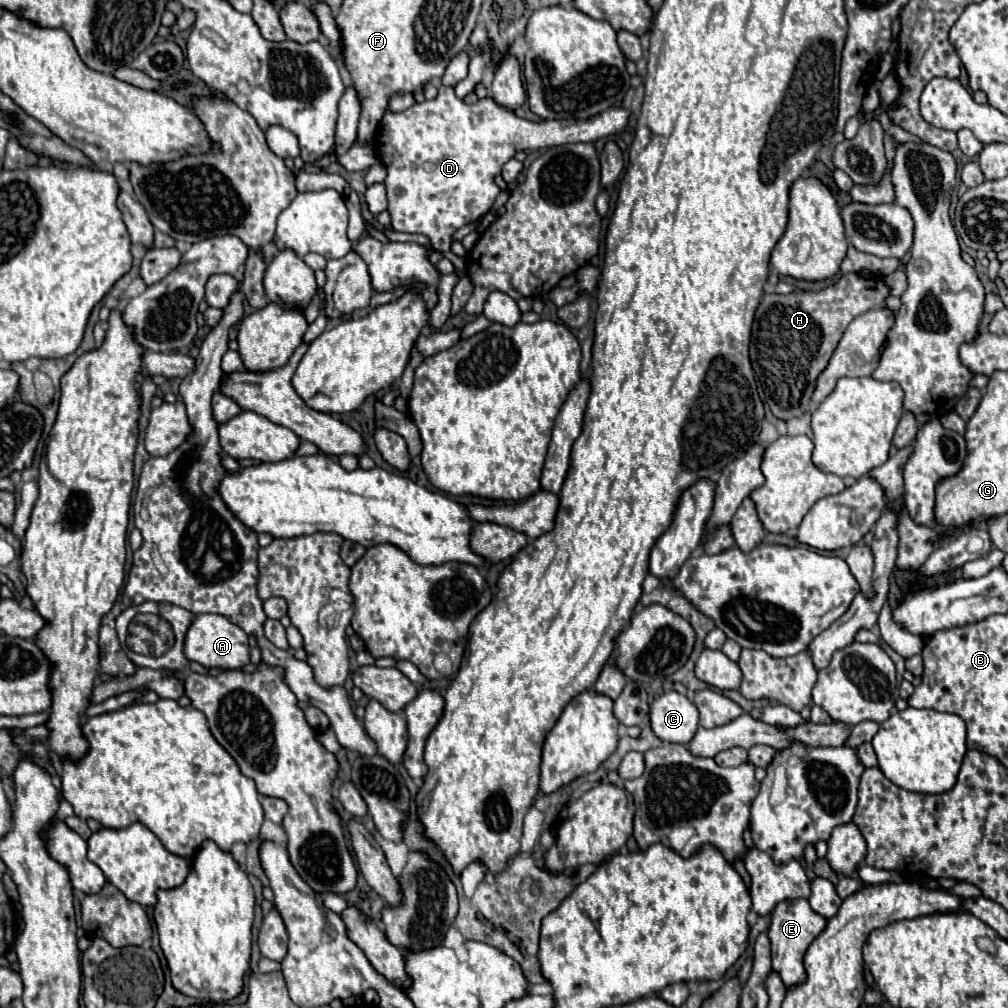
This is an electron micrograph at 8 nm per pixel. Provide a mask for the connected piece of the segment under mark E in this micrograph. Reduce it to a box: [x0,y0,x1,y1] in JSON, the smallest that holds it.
[769,899,827,985]

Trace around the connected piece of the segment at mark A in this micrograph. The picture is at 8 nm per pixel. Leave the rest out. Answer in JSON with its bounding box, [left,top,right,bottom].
[183,613,249,669]

